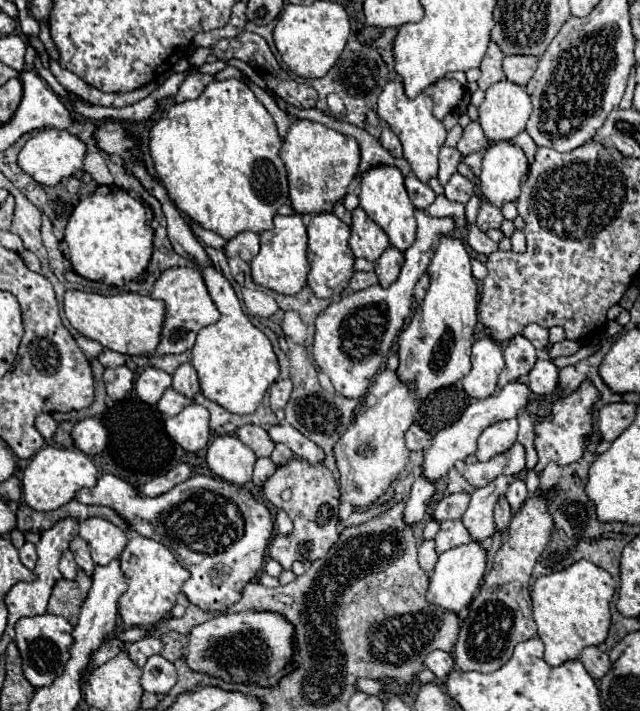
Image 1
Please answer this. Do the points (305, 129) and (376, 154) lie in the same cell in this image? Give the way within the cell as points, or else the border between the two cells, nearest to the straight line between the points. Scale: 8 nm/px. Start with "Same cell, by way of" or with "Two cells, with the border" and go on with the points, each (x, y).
Two cells, with the border (293, 119), (313, 120), (314, 122), (324, 124), (328, 128), (333, 128), (346, 136), (353, 136), (358, 141), (361, 152), (360, 176)

